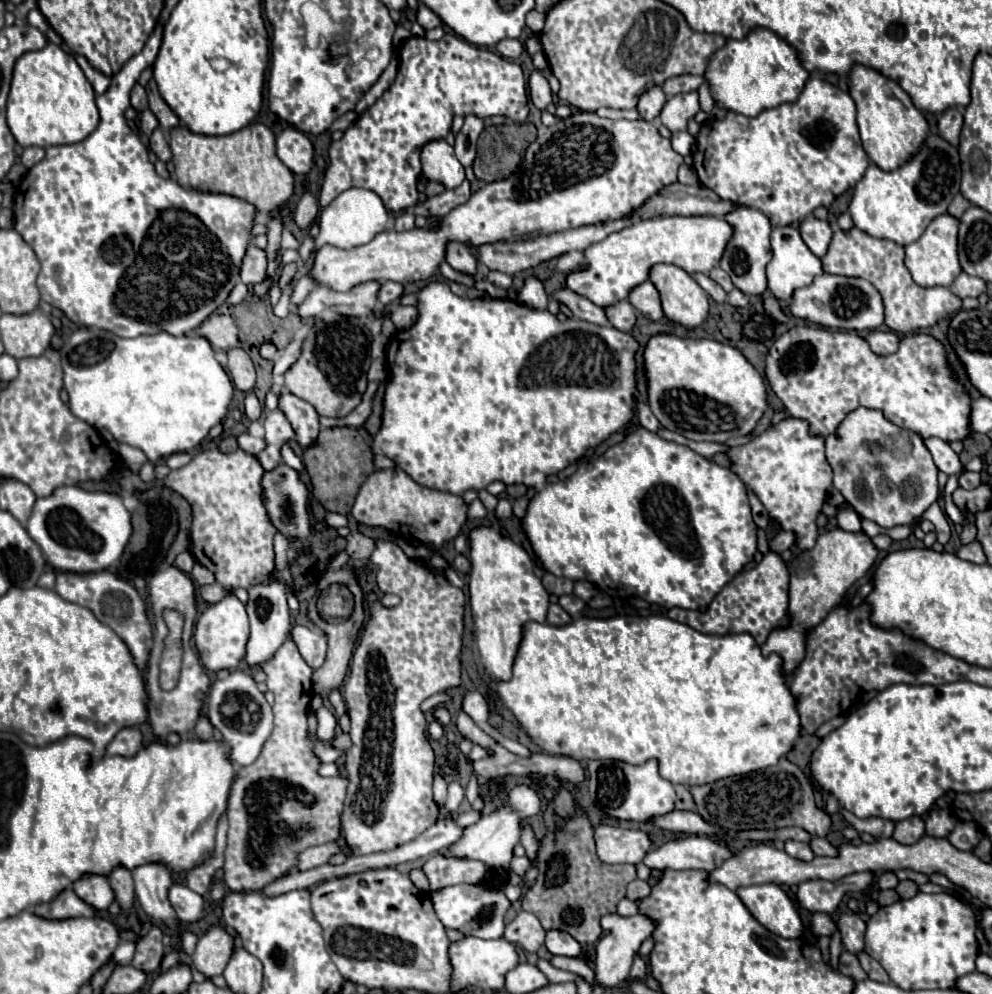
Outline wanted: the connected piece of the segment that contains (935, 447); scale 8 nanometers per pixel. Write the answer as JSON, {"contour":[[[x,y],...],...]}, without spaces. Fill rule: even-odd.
{"contour":[[[930,438],[924,442],[926,448],[930,450],[932,458],[934,458],[934,464],[940,472],[944,472],[946,476],[958,476],[964,472],[964,466],[958,458],[958,454],[944,442],[944,440],[938,440],[938,438]]]}

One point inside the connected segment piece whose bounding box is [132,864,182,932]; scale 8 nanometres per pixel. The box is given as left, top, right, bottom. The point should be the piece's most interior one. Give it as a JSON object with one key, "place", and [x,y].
{"place":[152,881]}

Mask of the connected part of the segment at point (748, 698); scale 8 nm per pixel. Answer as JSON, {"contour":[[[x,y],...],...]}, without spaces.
{"contour":[[[616,616],[608,620],[596,618],[576,618],[566,626],[550,626],[540,622],[528,622],[524,626],[522,644],[514,662],[514,676],[508,682],[498,682],[500,700],[514,712],[522,728],[532,736],[532,740],[546,750],[548,754],[572,756],[578,760],[622,760],[628,764],[644,764],[646,760],[658,760],[660,776],[672,784],[696,786],[708,784],[720,778],[748,774],[754,770],[762,770],[768,766],[776,766],[780,758],[784,758],[796,744],[800,736],[800,714],[798,714],[798,698],[790,692],[788,676],[784,672],[784,662],[778,654],[762,656],[760,646],[750,634],[702,634],[694,628],[670,620],[668,616]]]}

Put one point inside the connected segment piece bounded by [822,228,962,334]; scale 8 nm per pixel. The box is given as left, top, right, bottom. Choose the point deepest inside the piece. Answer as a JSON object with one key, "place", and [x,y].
{"place":[852,252]}

